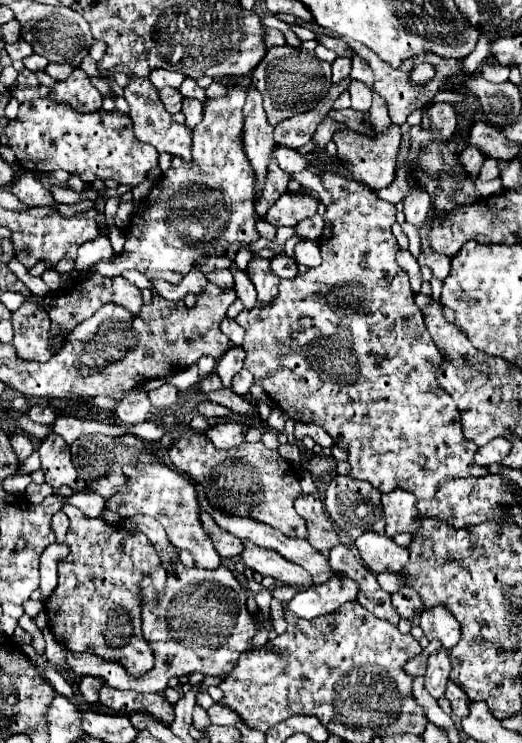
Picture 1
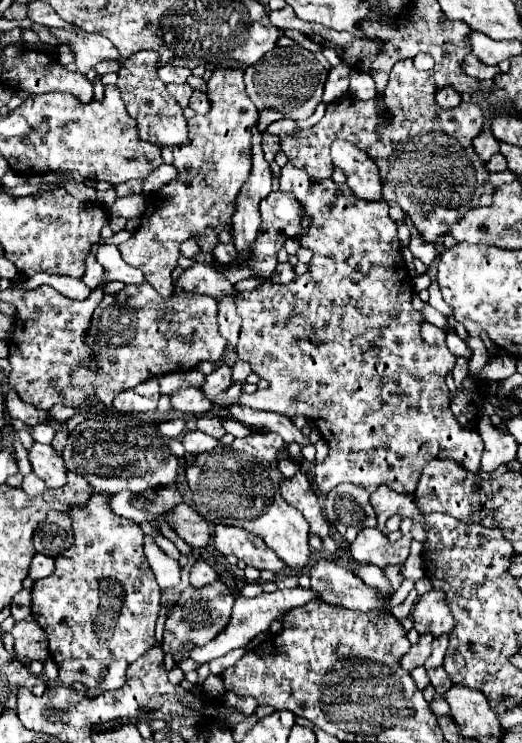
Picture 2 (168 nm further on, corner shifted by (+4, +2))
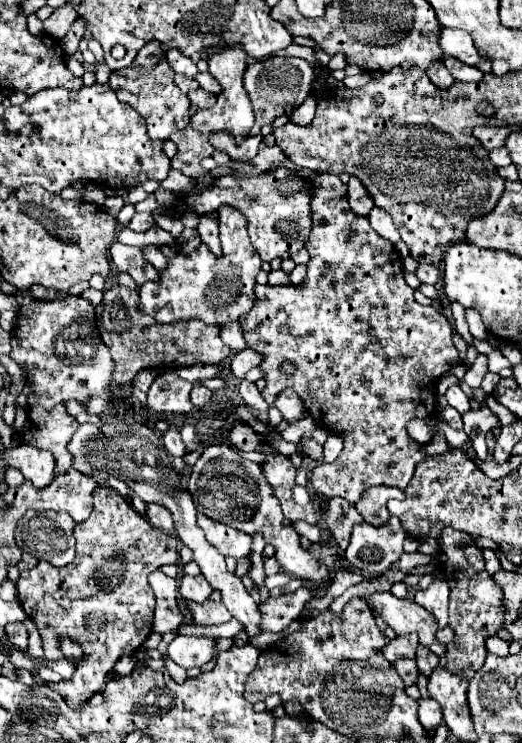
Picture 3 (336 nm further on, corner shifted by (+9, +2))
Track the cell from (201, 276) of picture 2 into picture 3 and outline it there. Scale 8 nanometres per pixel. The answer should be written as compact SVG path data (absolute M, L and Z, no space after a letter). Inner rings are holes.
M223 205L217 210L219 216L219 240L221 240L221 254L213 254L207 244L199 244L193 252L183 254L177 252L175 258L167 262L167 268L159 272L159 282L145 282L139 288L139 310L143 314L153 316L159 324L171 324L171 322L183 322L183 320L203 320L209 326L223 326L225 322L235 322L243 318L255 302L255 276L261 270L261 260L257 250L249 242L247 234L247 220L236 208Z

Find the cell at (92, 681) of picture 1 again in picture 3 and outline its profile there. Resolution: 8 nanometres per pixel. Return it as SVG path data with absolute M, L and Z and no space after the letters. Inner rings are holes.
M131 654L129 658L121 658L121 660L117 662L117 666L113 668L113 672L121 674L121 676L127 676L127 674L135 668L135 662L137 662L137 654Z

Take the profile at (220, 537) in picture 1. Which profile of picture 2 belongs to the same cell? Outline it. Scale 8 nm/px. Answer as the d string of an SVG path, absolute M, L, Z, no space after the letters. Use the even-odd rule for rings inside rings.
M178 504L170 514L170 522L176 534L182 536L192 548L206 548L212 540L212 524L206 524L206 518L202 518L188 504Z

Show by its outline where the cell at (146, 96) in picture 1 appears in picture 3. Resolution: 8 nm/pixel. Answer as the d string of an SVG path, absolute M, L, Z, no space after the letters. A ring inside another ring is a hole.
M147 42L139 50L139 54L131 66L127 66L125 70L111 72L109 86L113 88L113 92L117 94L117 98L121 102L127 102L143 116L143 120L147 122L147 132L149 132L151 140L167 140L173 132L183 130L189 122L191 102L189 102L187 94L183 94L175 86L173 78L175 78L175 72L167 64L165 50L161 50L161 42Z

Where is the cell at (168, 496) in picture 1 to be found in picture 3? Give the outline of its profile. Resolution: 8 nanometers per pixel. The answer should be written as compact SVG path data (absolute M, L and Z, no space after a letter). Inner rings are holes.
M183 576L179 582L179 594L185 602L205 602L213 588L203 576Z

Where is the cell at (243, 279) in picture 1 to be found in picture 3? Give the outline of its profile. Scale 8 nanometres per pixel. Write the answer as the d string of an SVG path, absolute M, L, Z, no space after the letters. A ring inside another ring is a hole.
M201 214L199 216L199 226L197 232L201 236L201 240L215 252L219 252L219 226L215 222L215 218L211 218L211 214Z

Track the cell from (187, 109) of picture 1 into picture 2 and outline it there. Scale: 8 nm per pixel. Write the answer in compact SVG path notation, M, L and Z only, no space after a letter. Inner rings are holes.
M192 92L188 106L190 106L196 114L206 114L206 112L210 110L210 102L208 102L206 94L202 94L202 92Z

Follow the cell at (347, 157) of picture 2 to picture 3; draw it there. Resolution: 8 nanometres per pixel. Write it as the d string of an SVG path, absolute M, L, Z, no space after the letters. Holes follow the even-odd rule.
M351 176L347 188L349 188L347 198L349 198L349 206L351 206L351 210L353 210L355 214L367 216L367 214L371 212L371 208L373 208L373 200L371 200L371 196L367 194L365 186L363 186L355 176Z

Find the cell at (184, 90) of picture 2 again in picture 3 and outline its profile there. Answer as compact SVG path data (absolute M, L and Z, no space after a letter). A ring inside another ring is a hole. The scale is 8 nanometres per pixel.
M177 74L175 76L175 84L187 94L189 90L197 90L199 88L199 82L195 78L189 78L189 76L183 76L183 74Z

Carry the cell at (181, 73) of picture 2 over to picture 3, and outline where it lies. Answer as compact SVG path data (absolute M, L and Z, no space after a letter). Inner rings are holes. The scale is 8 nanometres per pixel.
M169 50L167 52L167 62L171 64L171 68L177 72L177 74L187 74L187 76L195 76L199 70L195 66L195 62L191 58L187 58L181 50Z

